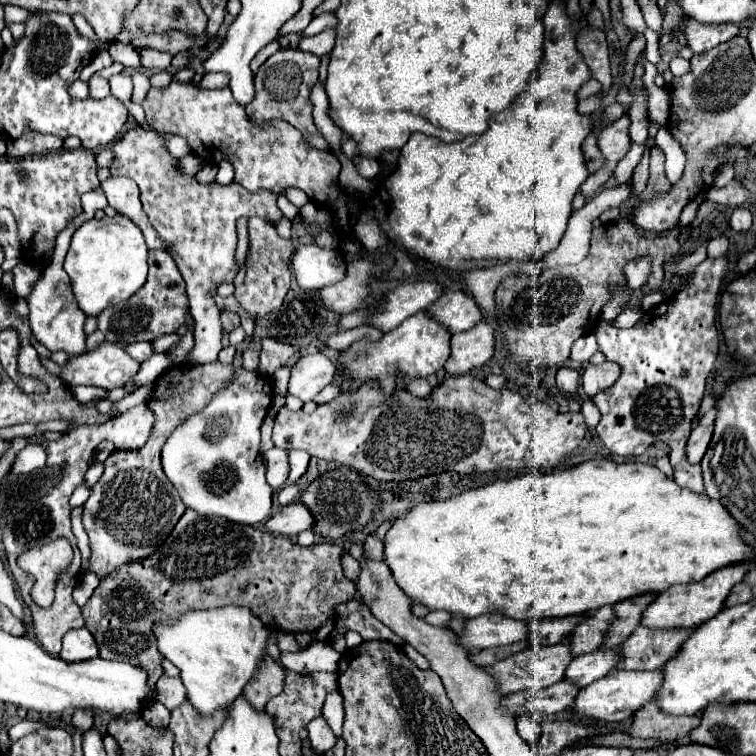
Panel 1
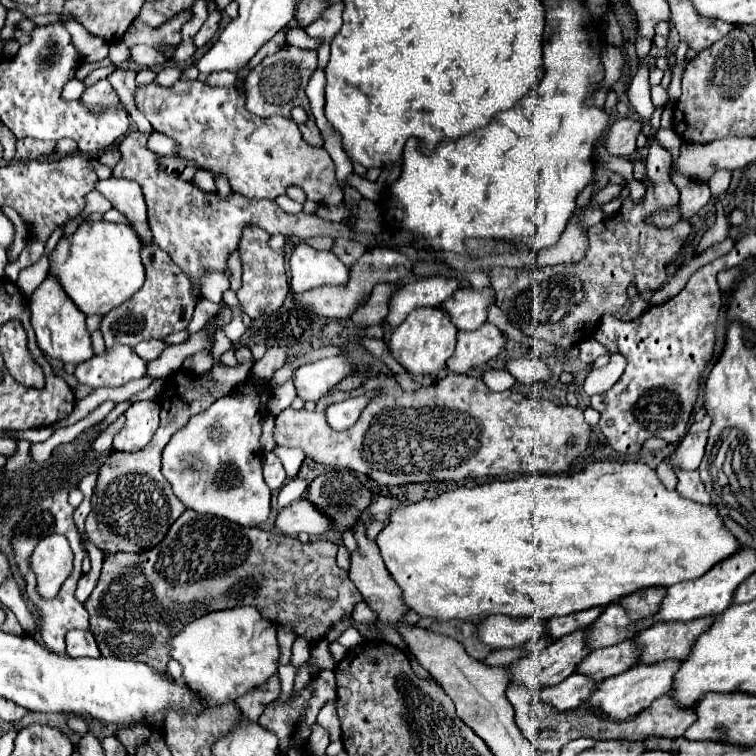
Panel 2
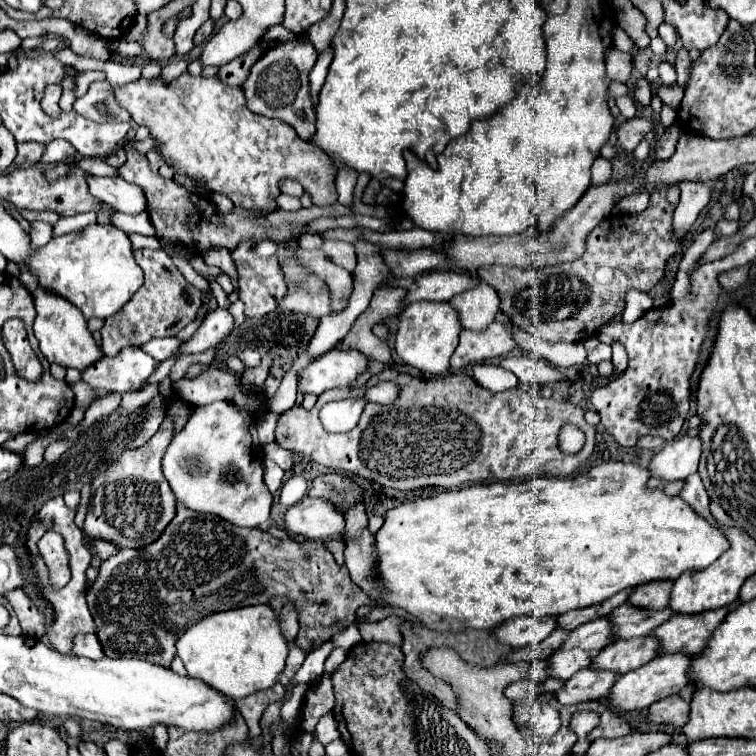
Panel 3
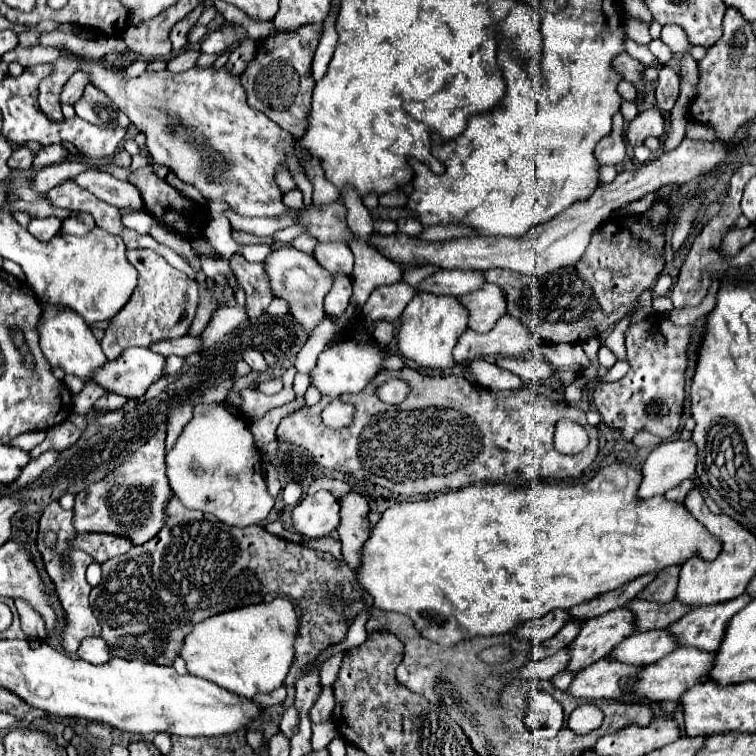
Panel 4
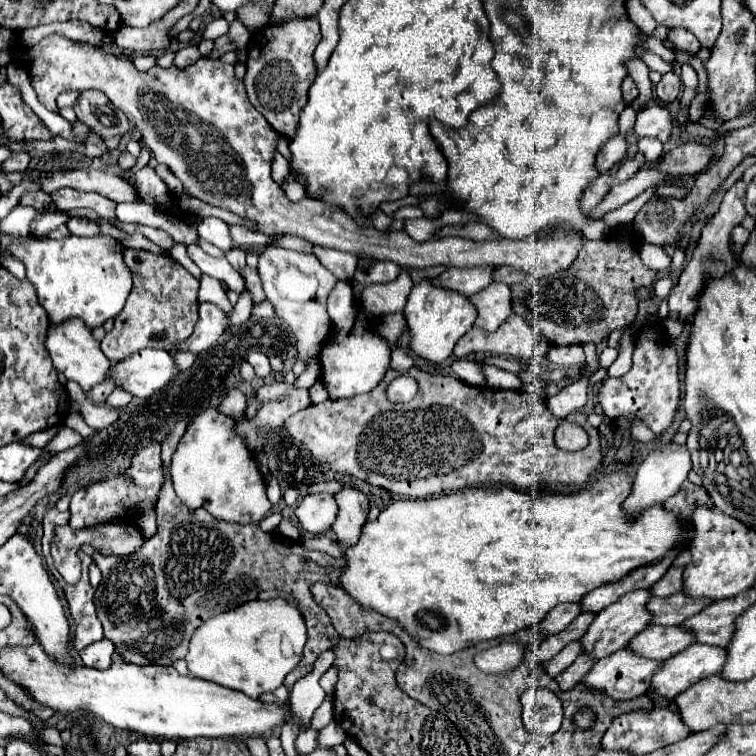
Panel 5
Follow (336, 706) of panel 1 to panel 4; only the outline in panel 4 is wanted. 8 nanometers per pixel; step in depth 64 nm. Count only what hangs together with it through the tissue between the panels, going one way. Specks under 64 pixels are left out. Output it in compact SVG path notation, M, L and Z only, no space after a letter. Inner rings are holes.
M324 722L324 724L312 726L312 750L326 748L336 738L336 734L338 732L336 732L332 722Z

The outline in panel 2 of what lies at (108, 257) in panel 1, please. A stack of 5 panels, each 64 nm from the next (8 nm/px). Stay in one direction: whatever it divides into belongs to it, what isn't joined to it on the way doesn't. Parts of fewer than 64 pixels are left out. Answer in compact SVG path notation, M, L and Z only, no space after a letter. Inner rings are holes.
M106 220L84 222L68 240L58 242L50 256L50 272L60 278L66 294L86 316L104 316L132 298L132 294L136 294L144 284L140 250L140 236L130 226Z

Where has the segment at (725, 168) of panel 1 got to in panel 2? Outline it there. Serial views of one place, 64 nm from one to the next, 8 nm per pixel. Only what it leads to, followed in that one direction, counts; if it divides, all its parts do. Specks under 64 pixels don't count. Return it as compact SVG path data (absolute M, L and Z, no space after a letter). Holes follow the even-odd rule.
M719 170L708 181L711 193L715 197L719 197L728 189L732 180L732 171Z

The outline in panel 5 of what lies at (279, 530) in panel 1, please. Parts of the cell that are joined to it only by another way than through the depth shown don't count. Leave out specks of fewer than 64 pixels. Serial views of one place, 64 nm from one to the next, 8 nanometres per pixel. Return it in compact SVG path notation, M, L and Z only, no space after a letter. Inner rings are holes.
M318 492L318 494L308 494L300 502L294 514L306 532L322 534L332 528L338 514L338 506L332 494Z

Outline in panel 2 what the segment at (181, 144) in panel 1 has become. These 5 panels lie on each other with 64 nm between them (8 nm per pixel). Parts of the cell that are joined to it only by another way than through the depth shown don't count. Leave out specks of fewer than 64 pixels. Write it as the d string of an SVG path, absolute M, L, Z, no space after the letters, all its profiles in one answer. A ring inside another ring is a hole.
M152 132L150 140L148 140L148 148L162 156L176 156L176 142L168 136L158 134L158 132Z

